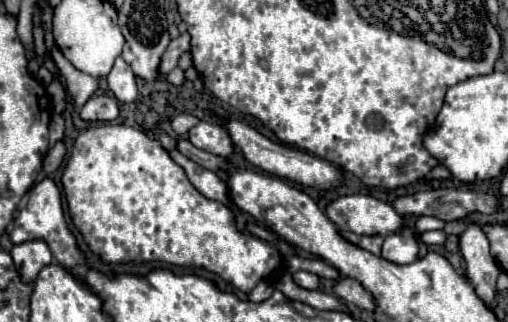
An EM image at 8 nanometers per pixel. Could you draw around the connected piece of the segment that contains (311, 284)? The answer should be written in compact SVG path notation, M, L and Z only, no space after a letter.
M296 271L292 275L294 283L298 283L300 287L306 287L306 289L316 289L318 287L318 275L314 273L308 273L308 271Z

